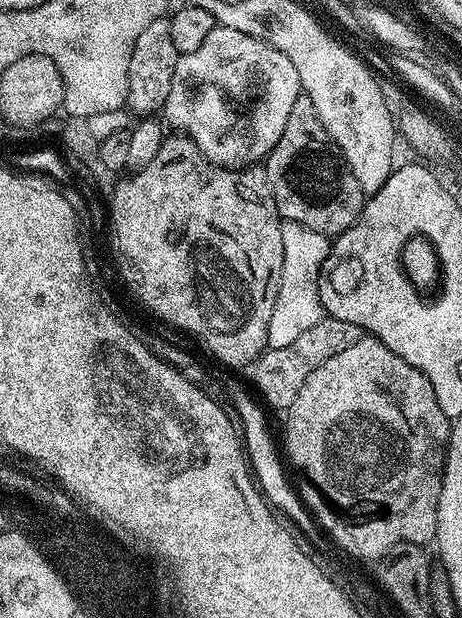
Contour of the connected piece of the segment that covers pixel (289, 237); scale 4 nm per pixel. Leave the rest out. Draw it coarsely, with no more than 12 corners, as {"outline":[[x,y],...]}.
{"outline":[[281,222],[283,276],[267,347],[325,318],[319,274],[332,240]]}

